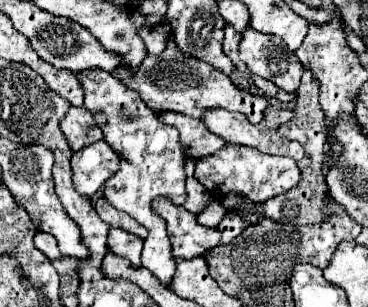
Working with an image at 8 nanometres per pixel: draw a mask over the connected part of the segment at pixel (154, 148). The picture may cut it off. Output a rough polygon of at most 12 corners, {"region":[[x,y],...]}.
{"region":[[102,69],[84,107],[118,153],[104,199],[150,235],[142,267],[176,269],[154,197],[186,201],[184,147],[140,95]]}

